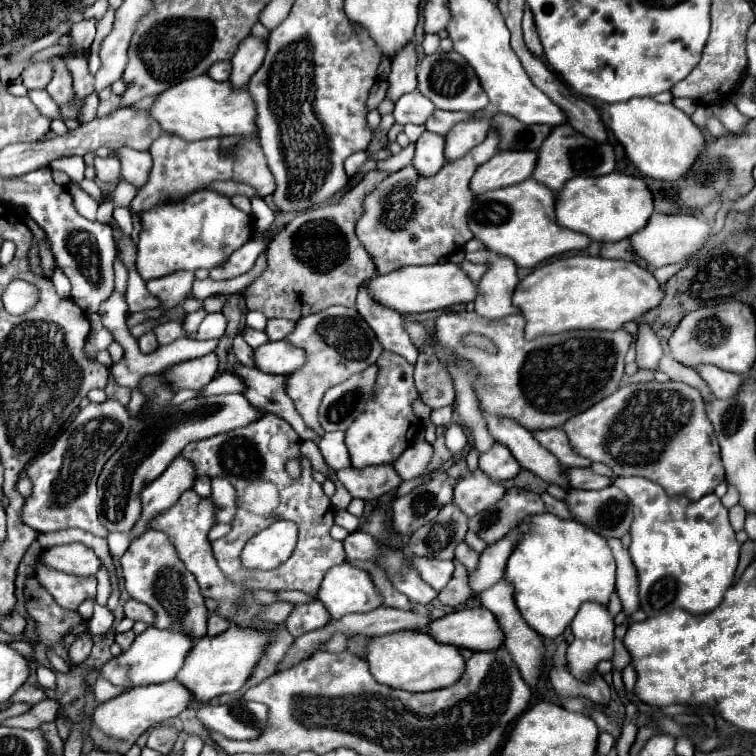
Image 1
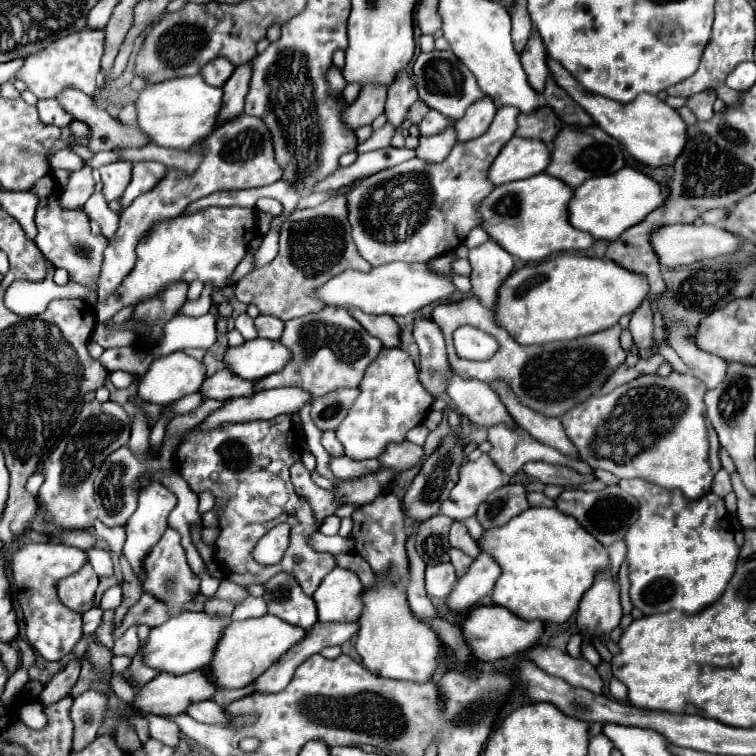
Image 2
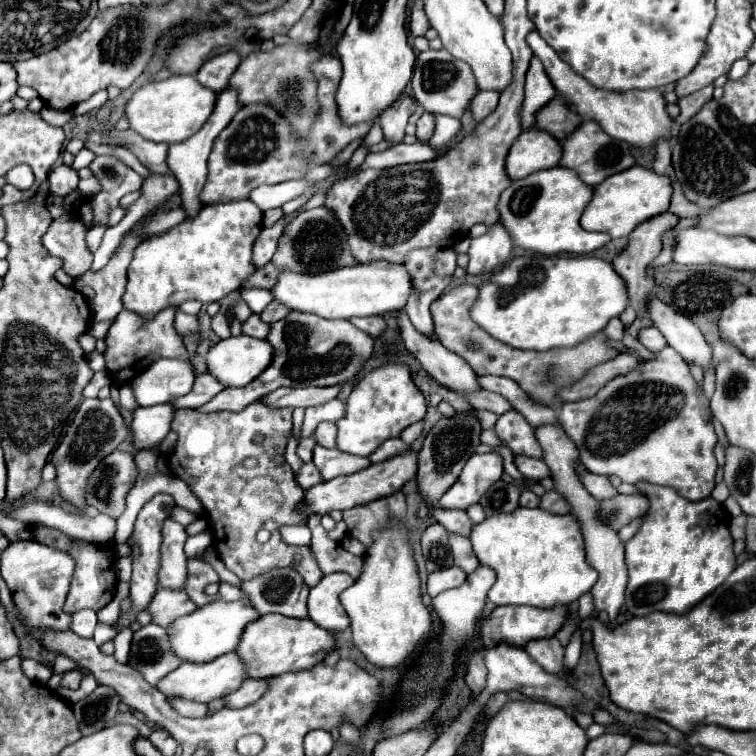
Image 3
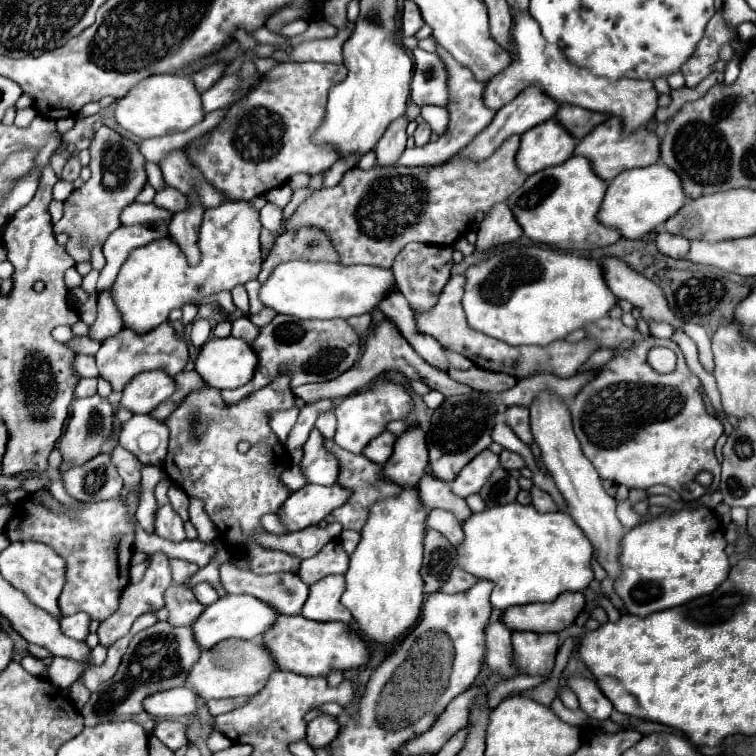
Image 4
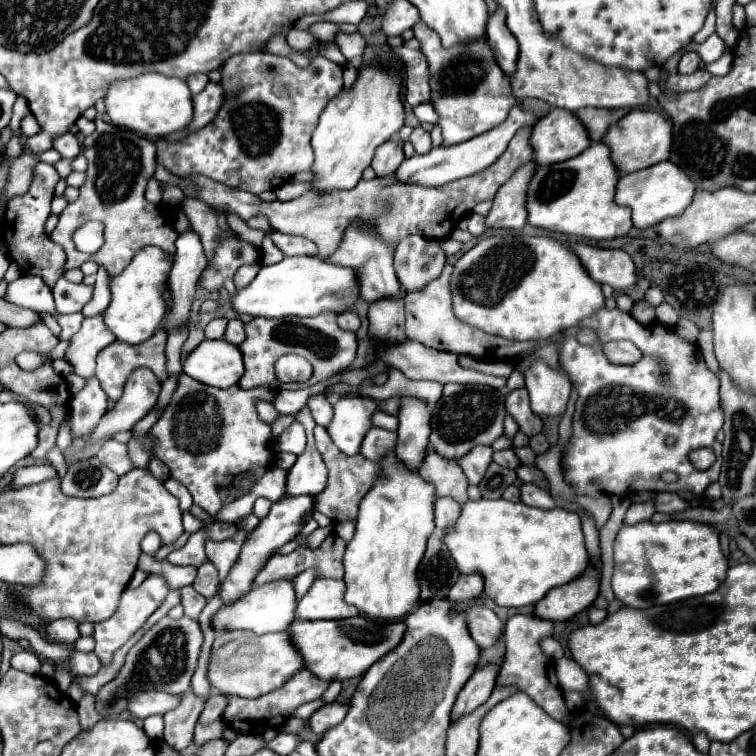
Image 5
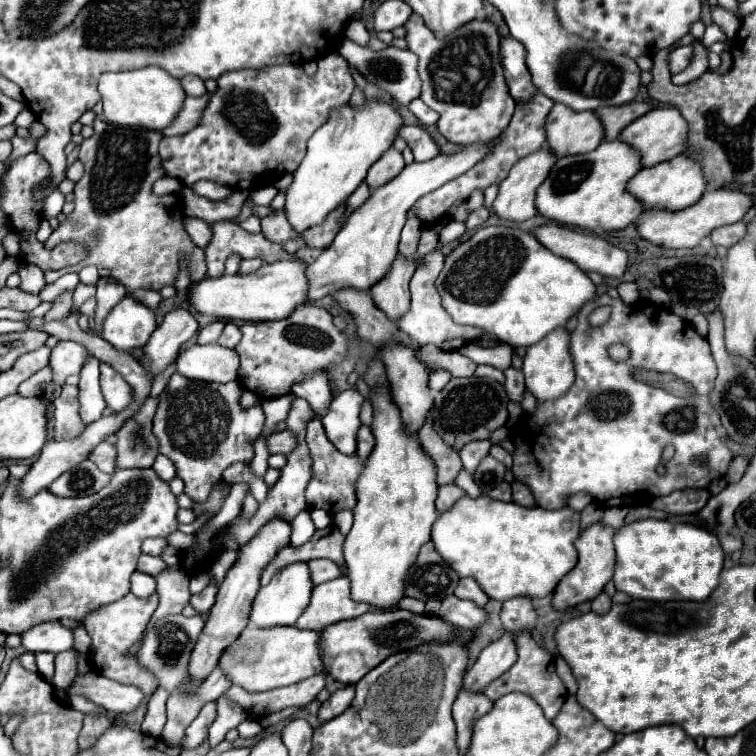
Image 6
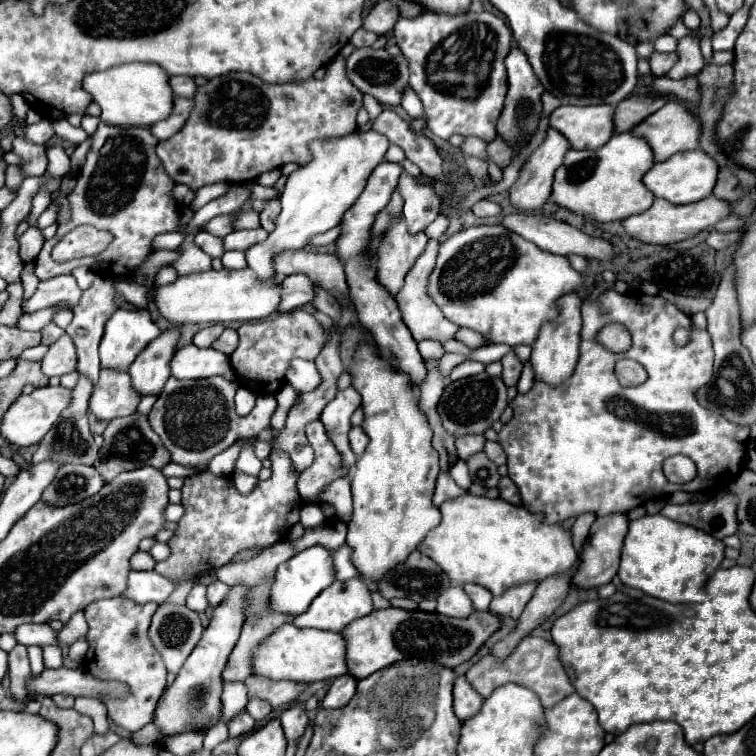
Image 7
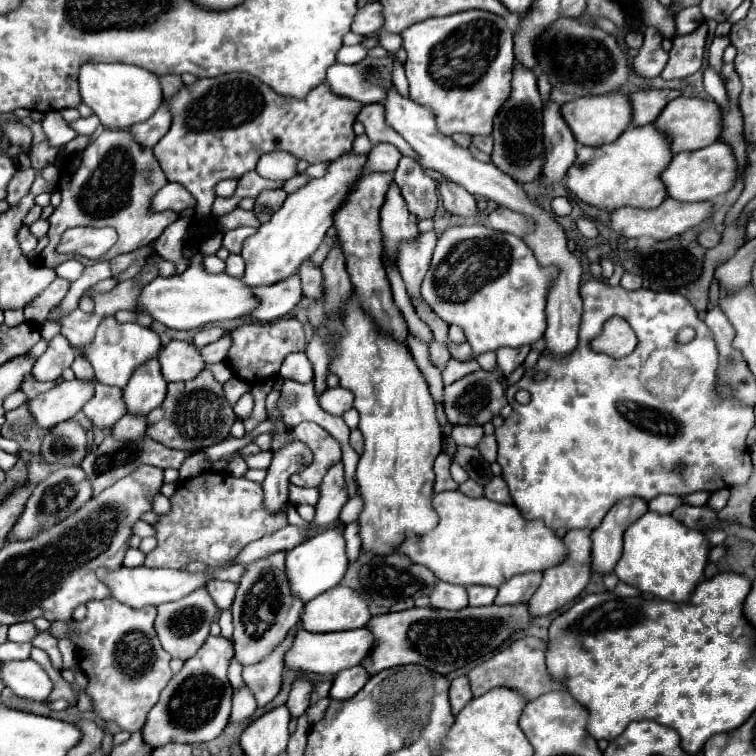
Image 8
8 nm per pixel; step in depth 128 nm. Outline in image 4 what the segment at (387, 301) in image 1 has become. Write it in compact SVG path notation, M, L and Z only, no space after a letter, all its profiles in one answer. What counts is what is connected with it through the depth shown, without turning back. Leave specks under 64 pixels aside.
M292 260L278 264L260 288L260 302L296 318L350 318L370 312L396 286L392 270L380 266L342 266Z

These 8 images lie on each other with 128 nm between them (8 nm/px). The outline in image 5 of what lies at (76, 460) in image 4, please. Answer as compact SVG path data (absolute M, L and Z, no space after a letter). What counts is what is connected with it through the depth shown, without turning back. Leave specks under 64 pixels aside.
M86 378L86 384L80 392L70 398L70 422L72 436L88 436L92 428L100 422L100 416L108 410L108 396L100 388L98 378Z

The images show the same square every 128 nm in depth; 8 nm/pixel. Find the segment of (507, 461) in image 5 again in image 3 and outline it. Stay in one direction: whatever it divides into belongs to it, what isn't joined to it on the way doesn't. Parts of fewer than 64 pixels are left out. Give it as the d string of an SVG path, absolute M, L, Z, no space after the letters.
M514 456L514 464L516 468L530 480L542 480L544 476L548 476L548 468L542 460L538 458L530 458L530 456Z

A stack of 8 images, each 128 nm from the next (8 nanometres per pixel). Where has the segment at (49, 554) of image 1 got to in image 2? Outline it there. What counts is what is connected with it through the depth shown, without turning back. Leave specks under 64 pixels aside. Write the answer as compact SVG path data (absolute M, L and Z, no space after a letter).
M24 544L10 556L10 570L14 578L14 588L18 590L16 598L24 612L26 636L32 648L42 654L46 660L60 660L72 652L76 642L82 638L82 616L64 606L56 594L56 584L78 572L88 560L86 552L74 546L64 544Z

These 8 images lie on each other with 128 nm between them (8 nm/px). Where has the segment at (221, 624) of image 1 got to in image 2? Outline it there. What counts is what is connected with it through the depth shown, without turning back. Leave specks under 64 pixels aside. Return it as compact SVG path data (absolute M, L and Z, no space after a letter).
M208 598L204 604L206 612L224 612L224 616L230 616L234 610L234 604L228 600L220 600L220 598Z

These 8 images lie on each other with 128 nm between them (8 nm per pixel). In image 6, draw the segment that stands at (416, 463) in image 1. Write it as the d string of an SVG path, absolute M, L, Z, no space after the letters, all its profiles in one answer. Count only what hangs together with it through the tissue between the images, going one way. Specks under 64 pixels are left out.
M360 426L358 436L356 436L356 456L364 462L368 458L368 454L372 452L372 448L374 448L374 436L372 436L370 428Z

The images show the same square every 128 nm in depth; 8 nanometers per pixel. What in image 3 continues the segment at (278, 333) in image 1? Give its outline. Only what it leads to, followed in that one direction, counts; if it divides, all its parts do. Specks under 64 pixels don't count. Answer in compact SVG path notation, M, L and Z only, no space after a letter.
M252 314L246 322L242 322L242 334L252 336L252 338L266 338L268 334L268 324L262 324L258 314Z

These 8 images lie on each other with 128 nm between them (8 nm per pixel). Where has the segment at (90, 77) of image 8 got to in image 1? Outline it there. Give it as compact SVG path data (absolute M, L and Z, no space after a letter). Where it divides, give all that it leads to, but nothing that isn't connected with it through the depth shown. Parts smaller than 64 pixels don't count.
M206 74L182 80L162 94L156 96L154 104L148 110L150 118L154 118L162 132L178 136L182 140L194 142L214 136L236 136L236 134L254 134L254 118L256 106L246 90L234 90L230 82L216 82Z

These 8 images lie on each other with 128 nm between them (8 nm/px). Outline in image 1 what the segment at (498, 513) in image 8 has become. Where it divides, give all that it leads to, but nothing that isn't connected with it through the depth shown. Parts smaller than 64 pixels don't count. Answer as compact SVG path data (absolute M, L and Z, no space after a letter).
M544 512L534 514L528 522L520 526L520 538L512 550L512 556L506 562L504 580L510 582L510 586L514 588L516 608L520 610L528 626L546 638L556 638L570 626L580 604L584 602L608 604L616 584L616 564L612 558L612 550L602 536L596 536L596 532L584 528L584 524L576 520L562 520L550 512Z

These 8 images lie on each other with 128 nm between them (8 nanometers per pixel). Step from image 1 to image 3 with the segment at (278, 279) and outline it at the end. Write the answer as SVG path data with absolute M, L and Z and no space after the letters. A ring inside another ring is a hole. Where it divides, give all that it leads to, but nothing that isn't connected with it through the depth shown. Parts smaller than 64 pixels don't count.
M320 206L320 208L298 214L298 218L294 218L286 226L272 260L266 266L258 268L252 276L252 280L244 282L244 288L248 288L248 286L272 288L272 284L276 282L276 276L284 268L292 268L296 272L326 272L332 268L344 268L344 266L352 266L352 264L356 264L356 260L352 260L352 256L348 252L344 228L340 228L340 222L336 222L336 218L326 208ZM272 302L272 304L270 304L270 306L260 314L260 318L262 318L266 324L272 324L272 322L276 322L276 320L284 318L288 312L290 312L288 308L284 308L284 306L280 306L280 304Z

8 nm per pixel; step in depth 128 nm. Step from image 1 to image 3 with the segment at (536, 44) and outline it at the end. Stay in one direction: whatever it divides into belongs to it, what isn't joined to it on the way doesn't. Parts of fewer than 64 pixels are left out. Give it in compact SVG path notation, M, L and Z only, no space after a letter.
M532 58L532 64L526 74L526 90L524 90L524 104L520 110L522 118L522 130L534 128L536 114L542 110L552 98L556 96L556 90L552 88L552 82L548 80L540 60Z

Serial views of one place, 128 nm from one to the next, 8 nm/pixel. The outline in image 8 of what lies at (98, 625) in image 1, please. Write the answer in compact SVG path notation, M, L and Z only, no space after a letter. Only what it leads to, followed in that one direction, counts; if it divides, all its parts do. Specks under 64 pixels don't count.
M18 622L18 624L12 624L8 628L8 640L12 642L32 642L32 638L36 636L36 628L32 622Z

